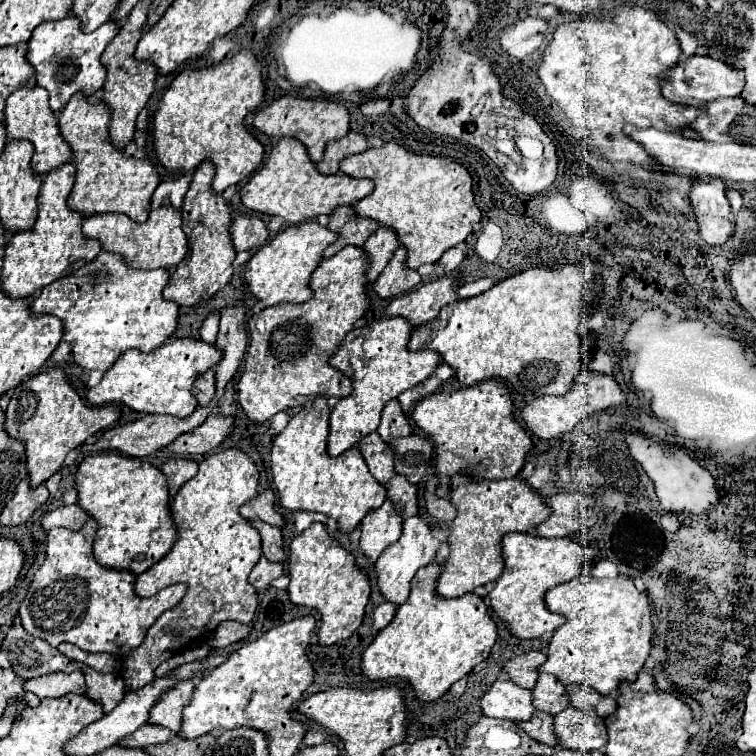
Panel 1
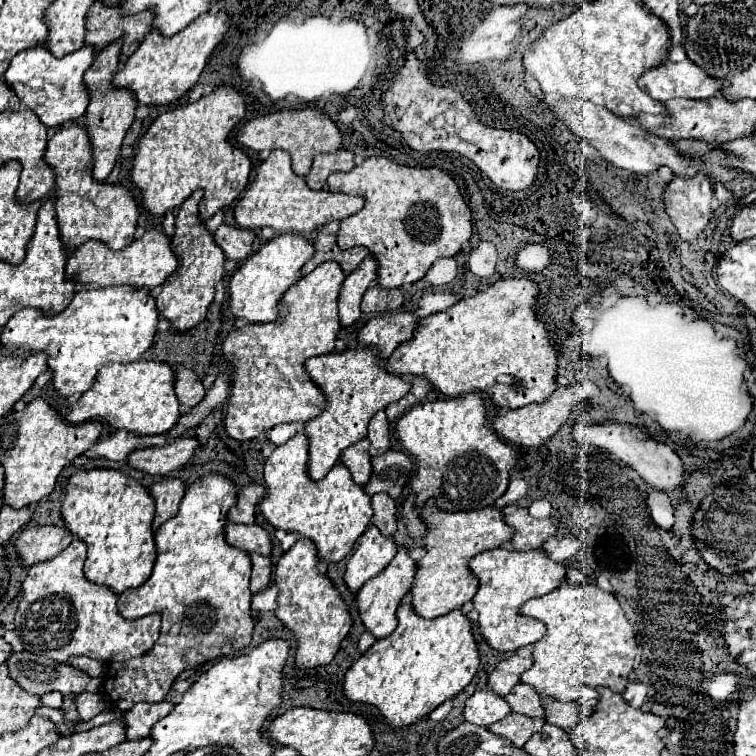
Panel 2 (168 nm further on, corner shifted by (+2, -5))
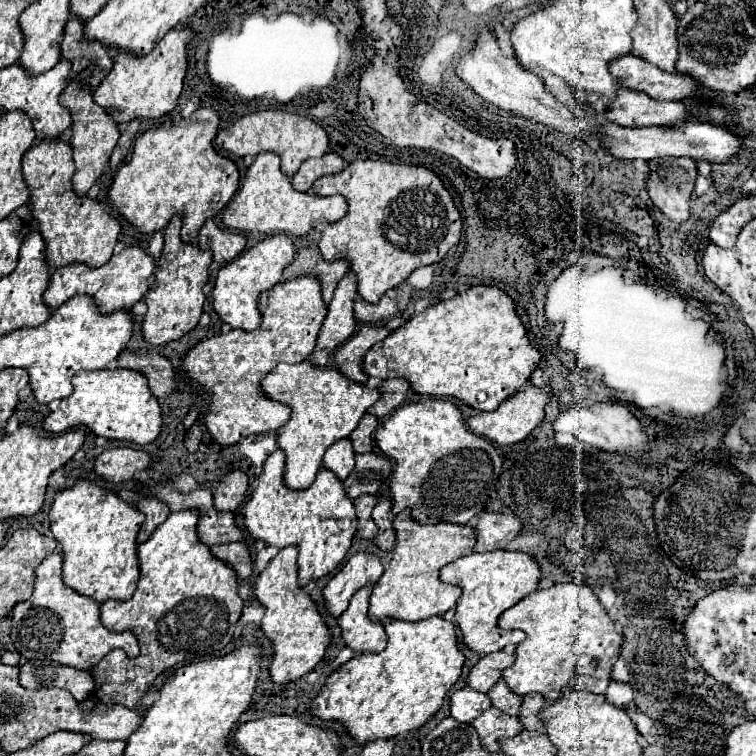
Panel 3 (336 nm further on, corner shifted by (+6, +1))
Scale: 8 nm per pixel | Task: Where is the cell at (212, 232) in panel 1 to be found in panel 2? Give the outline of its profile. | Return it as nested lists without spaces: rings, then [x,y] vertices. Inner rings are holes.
[[[198,188],[176,212],[176,232],[172,236],[172,250],[178,256],[178,268],[176,272],[166,278],[166,282],[156,292],[156,308],[158,312],[172,322],[174,330],[190,330],[198,322],[204,320],[208,306],[214,300],[216,284],[224,276],[224,252],[216,244],[212,232],[206,228],[206,224],[200,218],[198,204],[202,200],[202,188]]]

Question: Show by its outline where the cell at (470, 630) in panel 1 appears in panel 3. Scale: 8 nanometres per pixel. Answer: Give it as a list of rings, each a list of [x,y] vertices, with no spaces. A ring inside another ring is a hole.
[[[432,616],[420,622],[386,618],[382,620],[382,624],[386,626],[388,634],[386,648],[380,654],[358,654],[346,664],[342,664],[326,678],[324,688],[310,704],[312,716],[342,724],[358,744],[368,744],[378,738],[394,738],[398,734],[422,728],[428,718],[440,710],[446,692],[456,684],[464,664],[464,656],[456,644],[454,626],[440,616]]]

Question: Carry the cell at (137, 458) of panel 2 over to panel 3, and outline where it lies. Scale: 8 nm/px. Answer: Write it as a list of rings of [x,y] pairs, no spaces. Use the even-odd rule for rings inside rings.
[[[108,448],[94,460],[94,474],[106,482],[132,480],[136,470],[146,470],[154,458],[132,448]]]

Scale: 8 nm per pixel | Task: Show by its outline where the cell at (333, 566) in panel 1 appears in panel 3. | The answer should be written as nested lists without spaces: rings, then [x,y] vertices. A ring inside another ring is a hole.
[[[294,546],[282,548],[270,560],[266,570],[258,574],[254,586],[256,600],[266,608],[260,626],[274,648],[268,670],[270,670],[270,680],[278,686],[294,682],[304,674],[308,674],[322,660],[324,650],[330,644],[330,630],[324,624],[322,616],[318,614],[316,604],[296,584],[296,558],[298,558],[298,548]]]

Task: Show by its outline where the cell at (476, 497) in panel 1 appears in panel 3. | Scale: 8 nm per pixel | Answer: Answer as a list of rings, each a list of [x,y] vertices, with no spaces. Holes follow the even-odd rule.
[[[404,510],[392,520],[392,528],[396,532],[396,546],[388,570],[384,570],[372,590],[368,608],[370,620],[380,622],[382,618],[396,618],[416,622],[430,616],[440,616],[454,608],[460,598],[460,590],[458,586],[438,582],[438,572],[448,562],[472,552],[476,542],[474,528],[446,522],[422,526],[410,518],[408,510]]]

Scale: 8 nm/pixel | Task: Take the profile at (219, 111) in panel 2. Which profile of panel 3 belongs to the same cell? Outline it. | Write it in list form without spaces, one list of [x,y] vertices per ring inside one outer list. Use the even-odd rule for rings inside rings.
[[[202,108],[196,110],[188,120],[182,120],[180,124],[174,126],[158,126],[150,128],[142,136],[138,136],[130,160],[118,170],[112,186],[108,188],[108,204],[122,216],[126,218],[134,228],[138,228],[142,234],[154,234],[162,228],[168,226],[170,218],[174,214],[182,216],[182,242],[192,244],[196,242],[196,236],[200,228],[204,226],[206,218],[216,216],[228,200],[234,196],[238,190],[238,168],[230,158],[220,156],[214,150],[214,138],[218,130],[218,114],[212,108]]]

